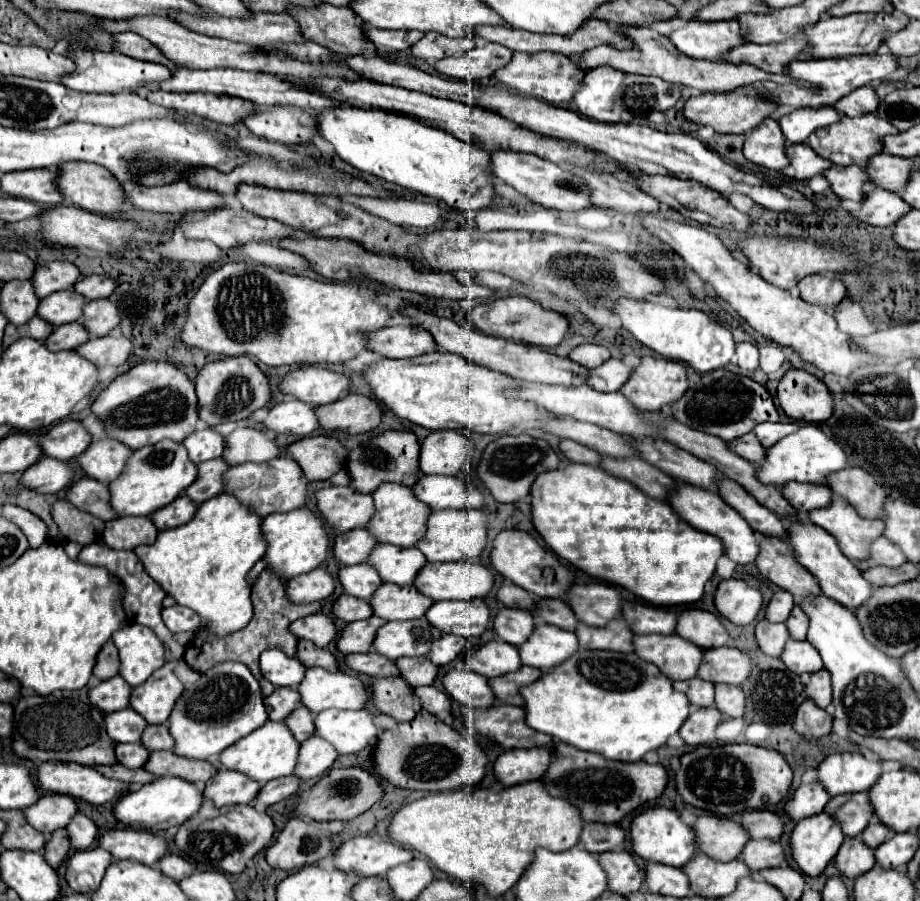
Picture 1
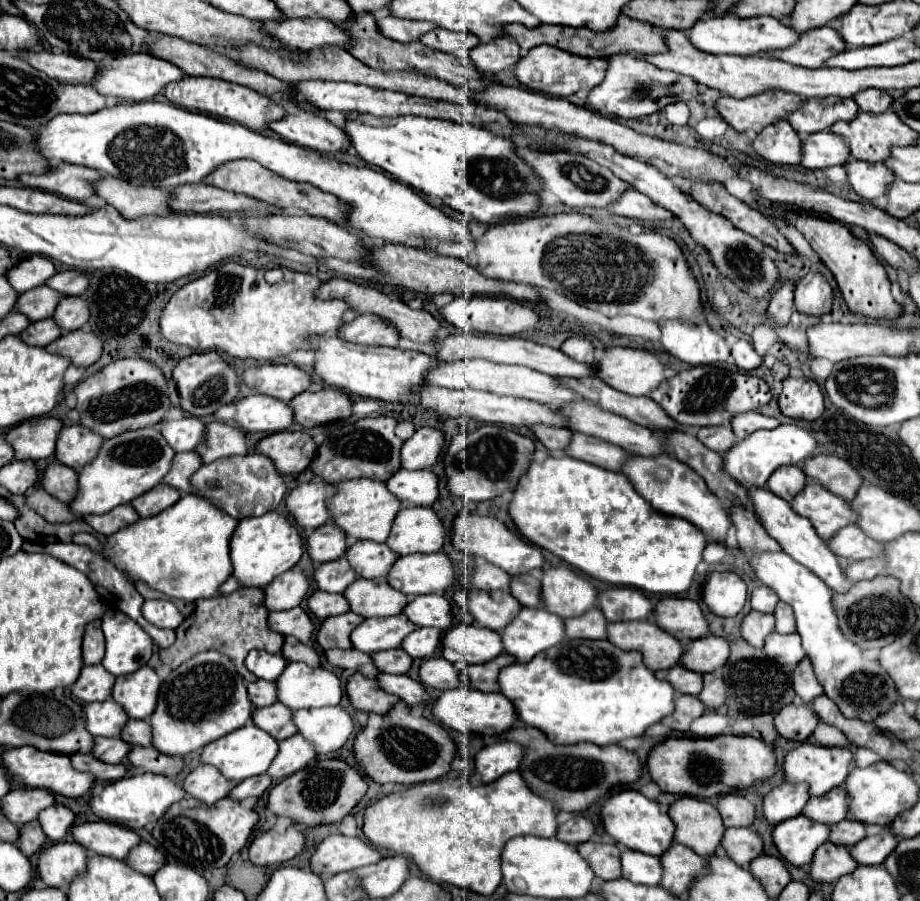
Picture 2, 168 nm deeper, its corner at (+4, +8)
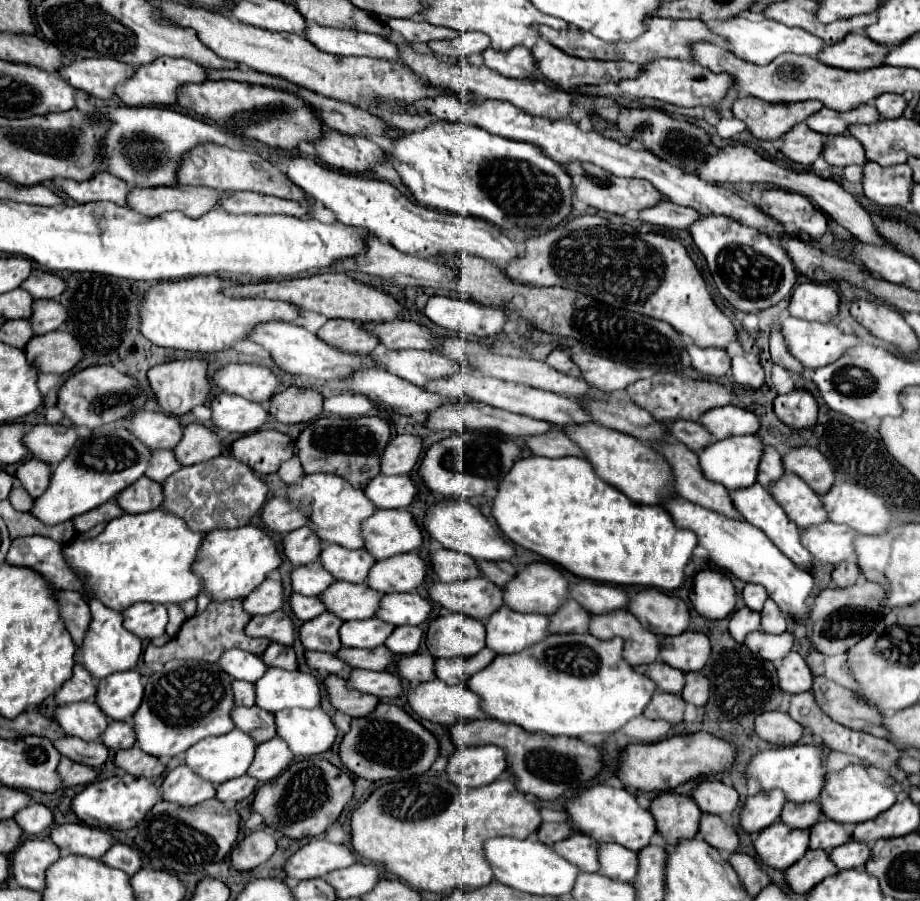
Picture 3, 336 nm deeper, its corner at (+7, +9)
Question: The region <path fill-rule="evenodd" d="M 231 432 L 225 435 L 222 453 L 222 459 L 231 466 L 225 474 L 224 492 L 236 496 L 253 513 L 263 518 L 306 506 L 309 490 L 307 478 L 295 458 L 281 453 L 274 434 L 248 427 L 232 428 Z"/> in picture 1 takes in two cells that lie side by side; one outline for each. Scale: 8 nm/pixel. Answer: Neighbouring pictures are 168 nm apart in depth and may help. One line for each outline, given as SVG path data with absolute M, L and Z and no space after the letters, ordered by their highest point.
M238 427L225 435L225 448L222 459L230 466L243 463L263 463L281 456L281 449L275 435L260 429Z
M282 453L281 456L263 463L249 462L231 466L225 474L224 492L236 496L253 513L264 518L272 513L292 511L306 506L308 486L299 462Z

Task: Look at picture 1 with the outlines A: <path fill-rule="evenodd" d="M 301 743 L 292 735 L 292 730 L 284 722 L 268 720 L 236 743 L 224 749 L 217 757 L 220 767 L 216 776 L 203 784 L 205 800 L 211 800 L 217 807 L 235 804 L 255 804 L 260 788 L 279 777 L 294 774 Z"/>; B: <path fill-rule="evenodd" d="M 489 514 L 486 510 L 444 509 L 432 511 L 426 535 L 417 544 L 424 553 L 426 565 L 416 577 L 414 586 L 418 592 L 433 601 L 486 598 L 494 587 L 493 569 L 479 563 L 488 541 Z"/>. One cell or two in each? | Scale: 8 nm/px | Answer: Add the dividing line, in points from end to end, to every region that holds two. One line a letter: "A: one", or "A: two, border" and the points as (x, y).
A: two, border (220, 767), (243, 772), (262, 786)
B: two, border (478, 561), (469, 559), (427, 562)

